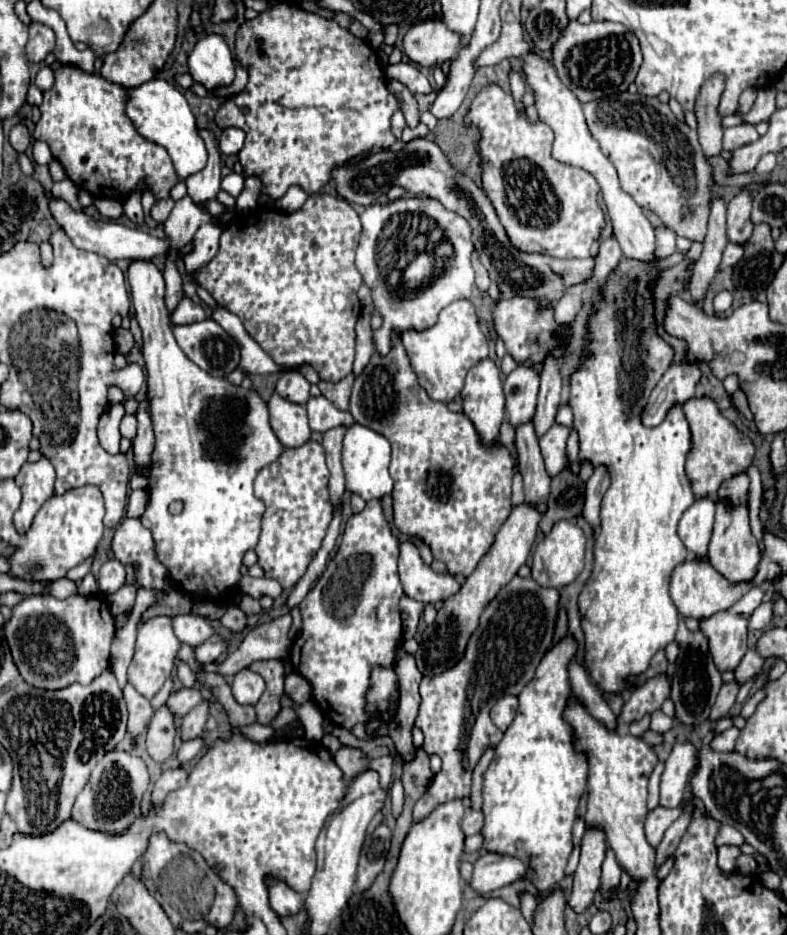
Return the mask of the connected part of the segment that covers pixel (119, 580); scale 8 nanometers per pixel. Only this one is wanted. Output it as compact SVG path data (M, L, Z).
M107 559L103 565L101 565L101 571L99 571L99 589L105 591L107 595L109 593L115 593L123 583L125 583L125 567L121 565L121 561L117 559Z

